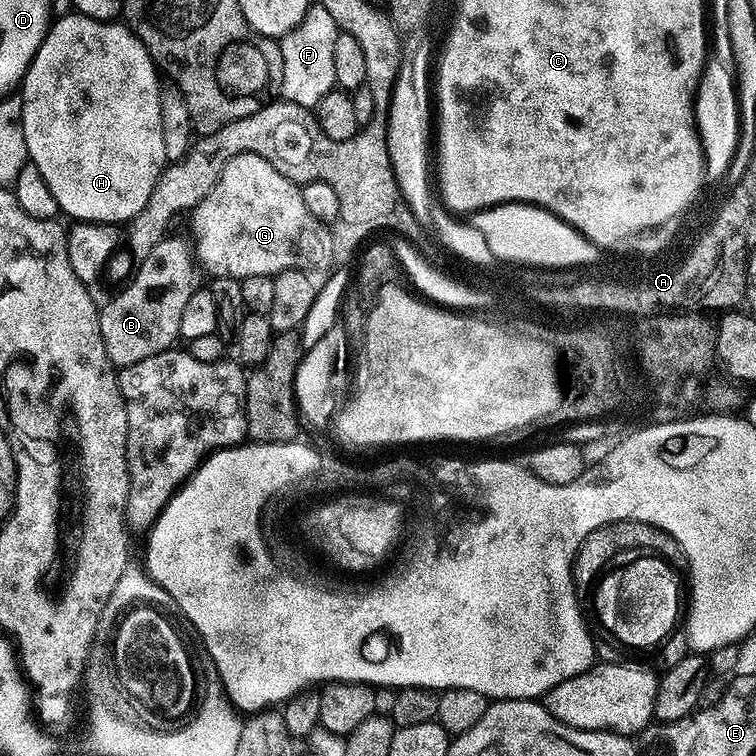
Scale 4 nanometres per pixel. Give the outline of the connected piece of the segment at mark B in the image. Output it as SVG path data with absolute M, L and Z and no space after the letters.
M173 234L158 242L135 267L132 281L108 305L100 308L102 342L106 342L106 354L117 369L169 351L175 345L172 343L180 340L178 325L182 323L182 310L190 294L202 284L189 243Z

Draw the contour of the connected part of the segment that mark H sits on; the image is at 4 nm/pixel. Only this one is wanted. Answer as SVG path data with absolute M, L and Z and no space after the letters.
M79 14L71 15L57 15L49 23L46 38L42 42L42 46L38 46L38 54L34 54L34 58L30 62L22 81L22 130L25 131L28 158L30 163L38 170L38 174L42 174L46 186L50 186L50 194L54 194L54 202L58 202L60 211L65 217L67 215L73 216L71 218L73 221L85 224L124 226L148 202L161 172L166 167L166 142L162 142L158 69L156 63L150 58L143 42L137 38L136 33L131 28L123 23L95 20Z

